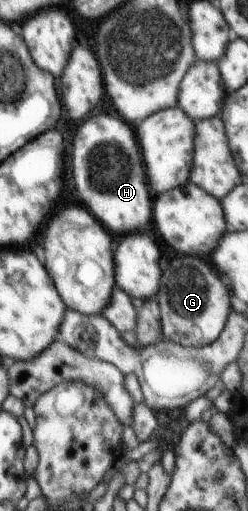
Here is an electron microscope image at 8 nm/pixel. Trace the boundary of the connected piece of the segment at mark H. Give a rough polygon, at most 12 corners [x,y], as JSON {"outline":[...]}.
{"outline":[[99,113],[72,143],[79,201],[113,233],[153,215],[135,130]]}

